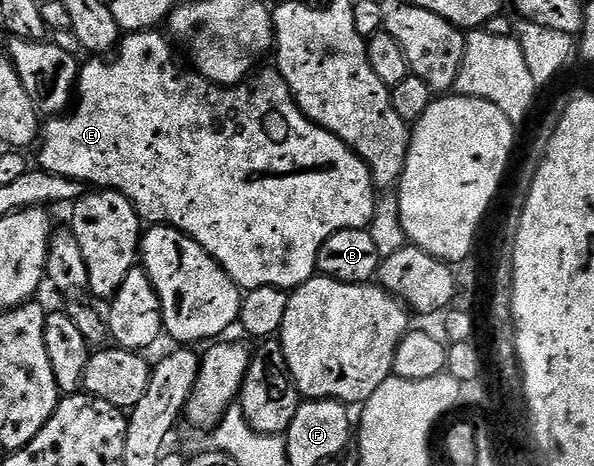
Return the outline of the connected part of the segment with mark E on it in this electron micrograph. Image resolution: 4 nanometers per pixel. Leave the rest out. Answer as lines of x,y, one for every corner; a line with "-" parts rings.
159,30
126,33
110,58
91,58
88,59
91,60
88,64
84,63
80,67
73,107
66,114
56,115
42,125
41,139
37,144
38,167
45,172
80,180
85,186
117,191
131,200
133,207
139,211
140,221
151,226
169,224
187,236
192,236
220,264
225,274
233,278
233,282
238,284
240,289
261,286
273,286
284,290
300,288
306,280
316,275
315,256
328,238
337,234
337,230
367,228
370,225
377,189
371,180
371,171
367,169
367,163
349,146
345,146
341,138
317,126
295,105
295,99
285,78
274,67
265,69
263,73
260,71
254,78
242,84
234,86
214,84
212,80
205,79
190,67
182,68
175,61
175,52
171,49
172,41
166,35
163,37
161,33

